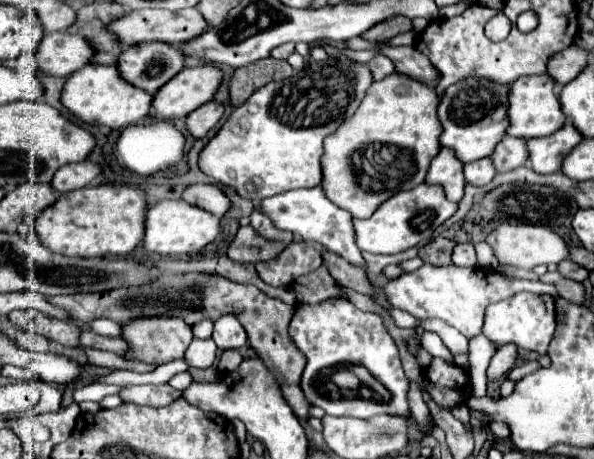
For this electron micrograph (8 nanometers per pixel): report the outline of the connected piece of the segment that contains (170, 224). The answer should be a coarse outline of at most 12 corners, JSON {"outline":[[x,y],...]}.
{"outline":[[186,200],[148,210],[146,252],[180,256],[220,232],[214,214]]}

